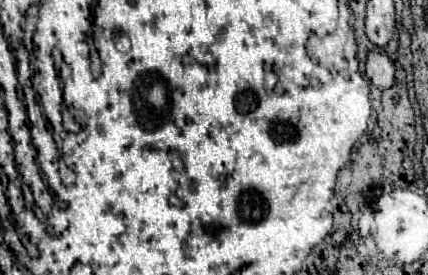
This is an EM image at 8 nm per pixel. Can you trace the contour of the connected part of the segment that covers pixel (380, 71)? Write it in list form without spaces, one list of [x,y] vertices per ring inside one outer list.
[[[376,51],[368,53],[364,73],[378,89],[388,89],[394,85],[394,63],[382,53]]]

